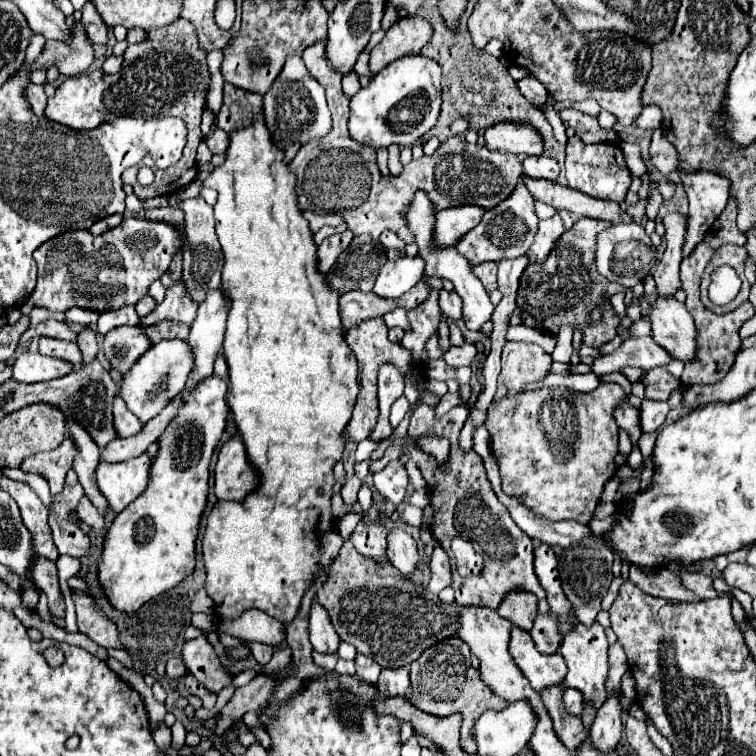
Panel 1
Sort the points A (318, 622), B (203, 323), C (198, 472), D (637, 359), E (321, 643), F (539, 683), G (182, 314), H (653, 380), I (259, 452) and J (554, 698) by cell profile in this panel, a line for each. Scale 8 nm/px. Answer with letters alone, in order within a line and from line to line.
A E
B
C
D
F
G
H
I
J

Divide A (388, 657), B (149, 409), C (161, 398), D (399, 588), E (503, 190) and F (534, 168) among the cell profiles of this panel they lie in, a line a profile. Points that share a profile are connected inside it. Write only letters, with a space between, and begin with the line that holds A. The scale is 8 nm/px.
A D
B C
E
F

